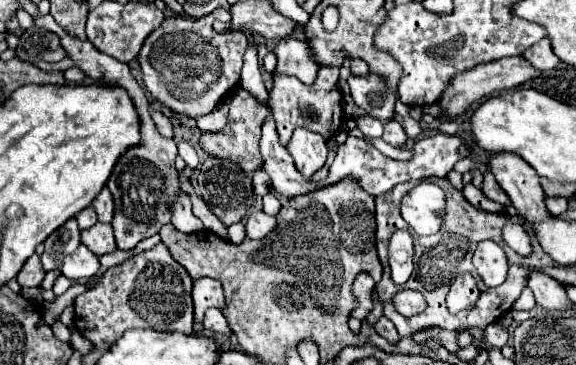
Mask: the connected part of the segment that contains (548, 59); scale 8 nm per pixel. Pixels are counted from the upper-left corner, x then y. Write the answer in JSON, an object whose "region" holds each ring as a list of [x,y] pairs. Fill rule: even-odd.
{"region":[[[543,38],[539,40],[537,44],[533,44],[531,48],[527,48],[523,54],[521,54],[535,70],[551,70],[559,64],[559,58],[553,54],[551,50],[551,44],[549,44],[549,38]]]}

